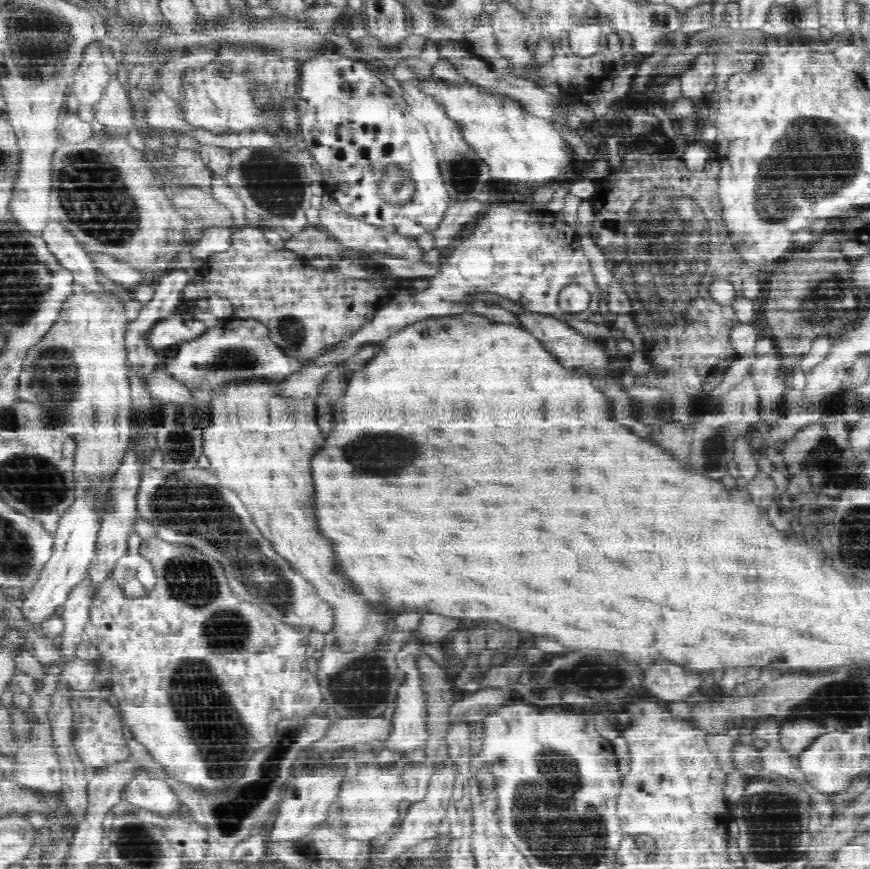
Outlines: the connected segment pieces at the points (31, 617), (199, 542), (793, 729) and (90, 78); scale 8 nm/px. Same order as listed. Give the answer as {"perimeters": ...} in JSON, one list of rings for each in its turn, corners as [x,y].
{"perimeters":[[[[77,495],[71,509],[64,514],[52,535],[53,546],[49,559],[39,572],[36,582],[27,590],[24,600],[21,600],[20,615],[26,625],[40,625],[44,620],[55,616],[72,590],[86,581],[99,528],[100,522],[92,512],[88,497]]],[[[163,468],[142,475],[137,506],[137,514],[152,522],[156,536],[190,544],[202,554],[212,552],[212,558],[226,570],[230,588],[242,601],[257,604],[273,618],[283,619],[301,629],[320,630],[325,634],[332,626],[329,605],[318,599],[312,586],[284,562],[285,558],[276,554],[268,540],[258,532],[259,528],[246,512],[238,494],[220,486],[218,477],[209,469],[176,472]]],[[[801,721],[791,724],[784,724],[780,727],[780,738],[777,744],[788,756],[798,758],[816,738],[826,734],[826,728],[820,724],[810,721]]],[[[98,42],[96,46],[88,46],[80,66],[73,74],[72,93],[79,105],[92,107],[100,102],[111,80],[107,63],[102,58],[101,45]]]]}

